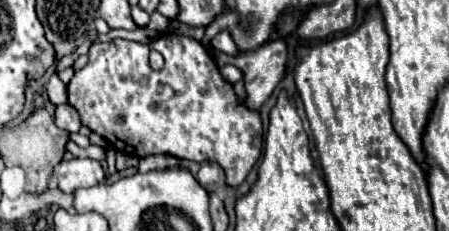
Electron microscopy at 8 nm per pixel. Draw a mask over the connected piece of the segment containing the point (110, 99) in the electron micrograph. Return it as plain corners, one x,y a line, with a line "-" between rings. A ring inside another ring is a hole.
163,34
159,36
157,40
149,42
149,44
139,44
139,42
131,42
131,40
121,40
121,38
115,38
111,42
105,42
105,44
93,44
89,48
89,62
87,66
83,66
81,70
75,72
75,76
71,78
71,82
67,84
67,92
69,92
69,104
79,112
81,116
81,122
83,126
89,126
91,132
97,132
99,136
103,136
111,146
115,146
119,152
127,152
131,156
137,156
137,158
145,158
145,156
151,156
151,154
169,154
169,156
175,156
175,158
181,158
181,160
195,160
195,162
205,162
205,160
215,160
223,172
225,172
225,184
235,188
239,184
245,182
247,174
251,172
251,168
255,166
257,158
261,156
261,146
263,146
263,124
261,124
261,116
257,110
251,110
247,108
245,102
239,102
233,86
223,80
219,76
219,68
217,64
213,62
209,50
195,38
189,38
189,36
179,36
179,34
-
151,50
157,50
161,52
161,56
165,58
165,66
163,70
155,72
149,68
149,52

